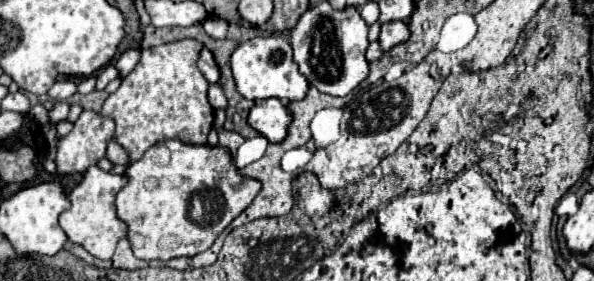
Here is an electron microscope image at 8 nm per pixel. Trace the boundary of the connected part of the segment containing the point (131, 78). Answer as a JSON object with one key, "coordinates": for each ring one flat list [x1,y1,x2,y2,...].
{"coordinates":[[186,38,186,40,160,44,150,50,142,50,136,68,126,78,122,78,120,88,106,98,100,110,100,116,114,120,116,124,114,138,126,150,130,160,140,160,150,146,162,144,166,140,178,138,184,144,206,144,208,132,214,122,214,112,212,112,212,106,208,104,208,82,196,66,200,48,202,44,198,40]]}

